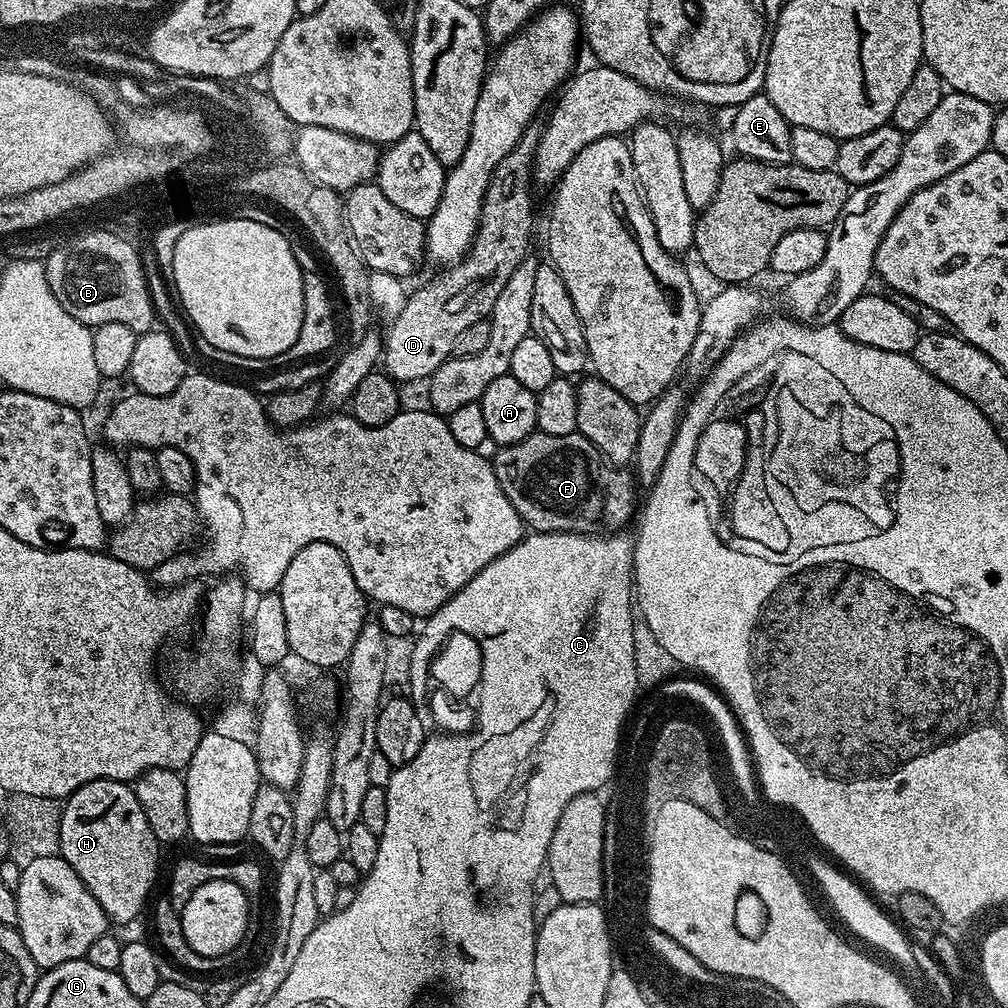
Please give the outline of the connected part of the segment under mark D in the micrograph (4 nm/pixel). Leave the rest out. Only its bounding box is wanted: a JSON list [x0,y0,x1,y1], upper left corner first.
[382,123,542,381]

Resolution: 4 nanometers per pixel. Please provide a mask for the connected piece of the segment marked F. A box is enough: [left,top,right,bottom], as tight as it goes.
[490,430,638,534]

